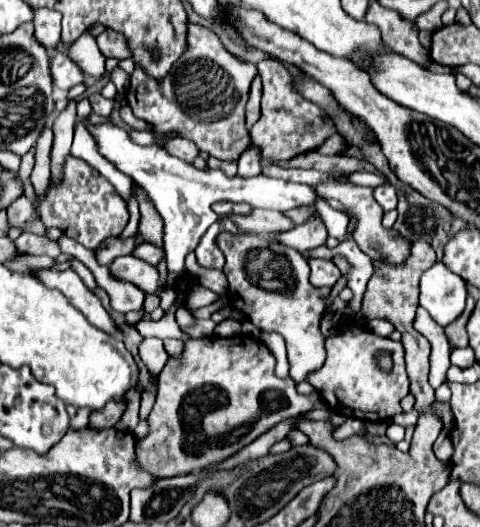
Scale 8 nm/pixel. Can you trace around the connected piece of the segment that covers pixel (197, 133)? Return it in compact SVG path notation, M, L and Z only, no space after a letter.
M189 24L187 44L187 52L173 64L171 72L161 82L147 78L143 70L135 68L127 90L127 102L137 118L155 126L157 136L175 130L181 138L195 142L199 150L210 156L238 160L251 142L249 130L245 128L245 104L249 86L257 76L257 66L233 58L221 46L217 34L203 26Z

